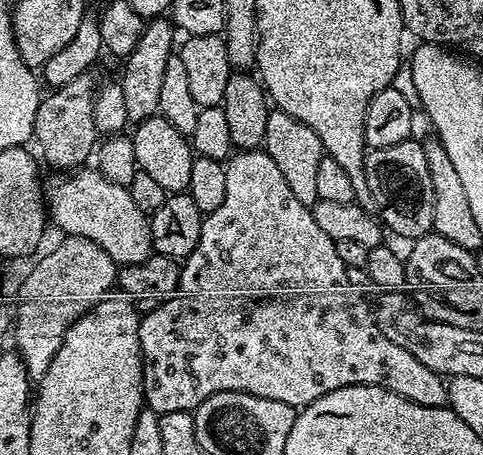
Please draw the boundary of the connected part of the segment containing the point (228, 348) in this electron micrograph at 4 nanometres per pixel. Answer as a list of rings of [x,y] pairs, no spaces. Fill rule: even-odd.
[[[263,149],[255,151],[237,150],[227,160],[224,172],[226,173],[226,197],[222,197],[222,205],[218,209],[207,212],[204,215],[202,225],[202,237],[198,237],[198,245],[194,253],[190,253],[183,260],[180,269],[178,289],[170,301],[158,305],[158,309],[147,312],[140,320],[140,352],[144,362],[144,402],[147,410],[153,411],[158,416],[166,413],[193,412],[206,397],[214,397],[214,393],[226,393],[237,391],[238,393],[250,393],[254,397],[266,397],[270,401],[282,401],[294,408],[310,405],[318,397],[330,393],[334,389],[342,389],[350,385],[374,385],[386,389],[390,393],[398,393],[414,405],[426,405],[427,407],[447,407],[448,384],[441,376],[435,375],[414,353],[406,353],[402,345],[394,345],[382,329],[378,329],[376,317],[369,300],[360,294],[360,288],[350,285],[348,268],[345,267],[342,258],[338,257],[335,248],[336,240],[326,237],[314,221],[311,210],[298,197],[294,197],[290,185],[286,185],[286,177],[282,177],[278,165],[274,165],[274,157],[270,157]]]

